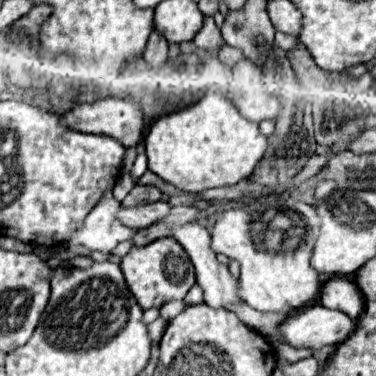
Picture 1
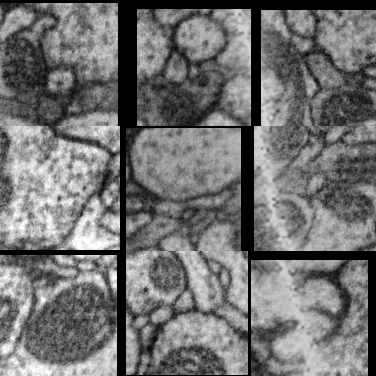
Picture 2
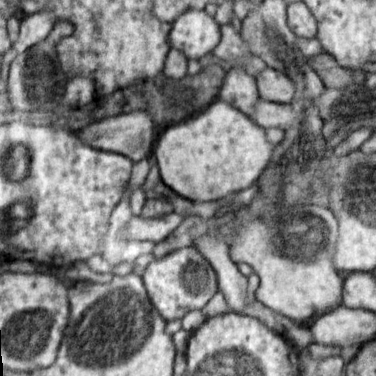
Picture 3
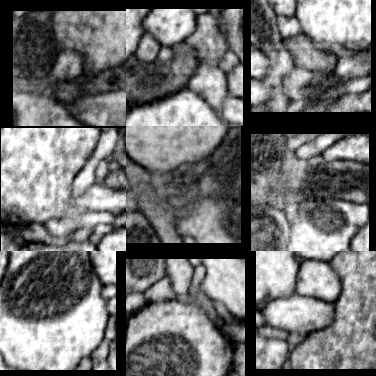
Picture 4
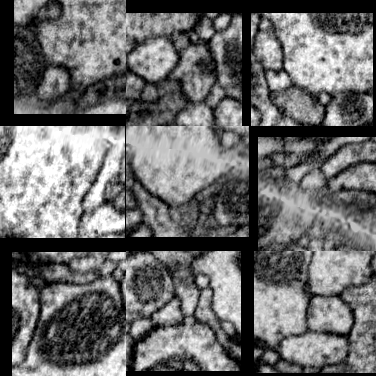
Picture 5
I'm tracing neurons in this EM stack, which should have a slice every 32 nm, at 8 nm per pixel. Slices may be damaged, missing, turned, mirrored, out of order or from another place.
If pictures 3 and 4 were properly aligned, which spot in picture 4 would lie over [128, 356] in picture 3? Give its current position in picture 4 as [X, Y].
[61, 315]

